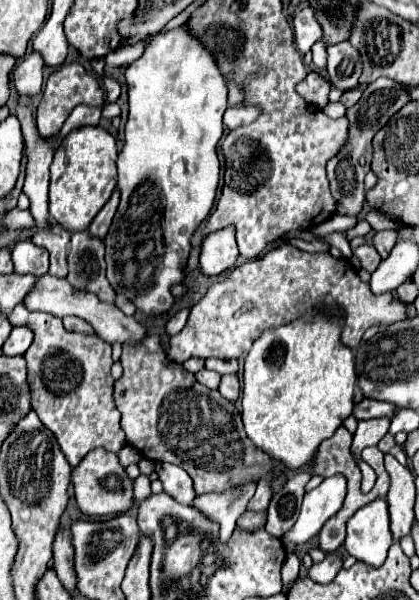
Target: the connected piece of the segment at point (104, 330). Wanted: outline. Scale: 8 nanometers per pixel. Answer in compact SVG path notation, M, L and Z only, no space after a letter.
M51 275L39 277L39 285L35 285L35 289L27 295L25 305L31 311L47 311L47 313L53 313L55 317L67 317L67 315L81 317L87 323L91 323L95 333L99 337L103 337L103 341L107 341L107 343L115 343L115 341L125 343L129 339L141 341L145 335L145 327L135 317L123 315L113 303L103 303L103 301L99 301L99 297L95 293L75 289L67 279L59 279L59 277L51 277Z

